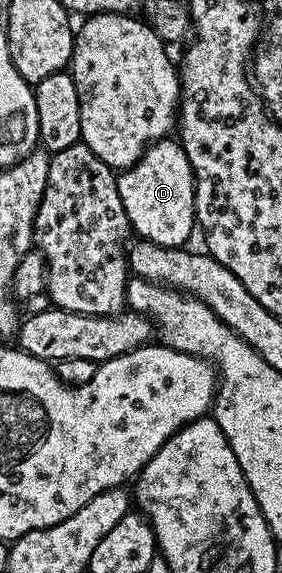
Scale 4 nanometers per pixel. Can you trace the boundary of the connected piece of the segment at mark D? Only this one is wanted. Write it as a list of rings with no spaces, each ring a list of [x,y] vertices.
[[[177,140],[155,142],[142,154],[142,159],[117,175],[120,200],[124,200],[124,212],[130,221],[130,229],[139,239],[161,246],[185,247],[190,233],[195,233],[194,221],[194,169],[188,164],[188,156]]]

